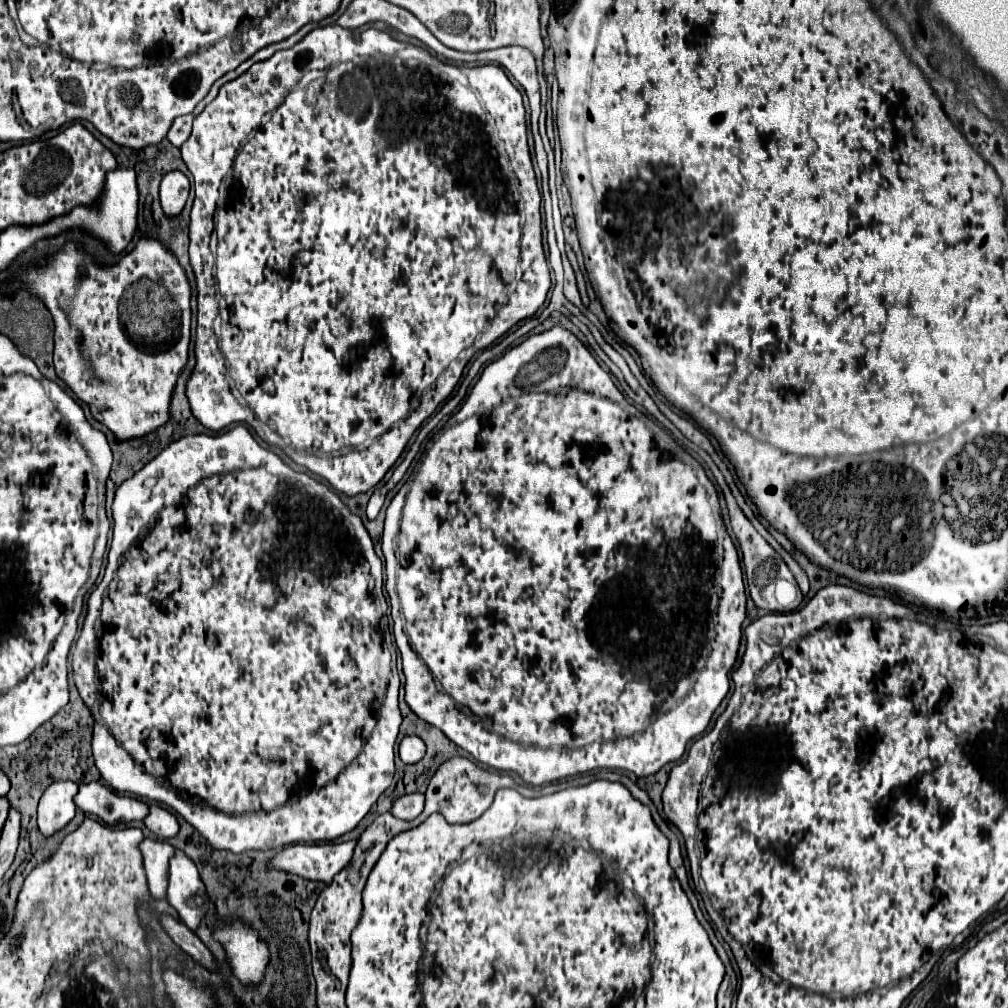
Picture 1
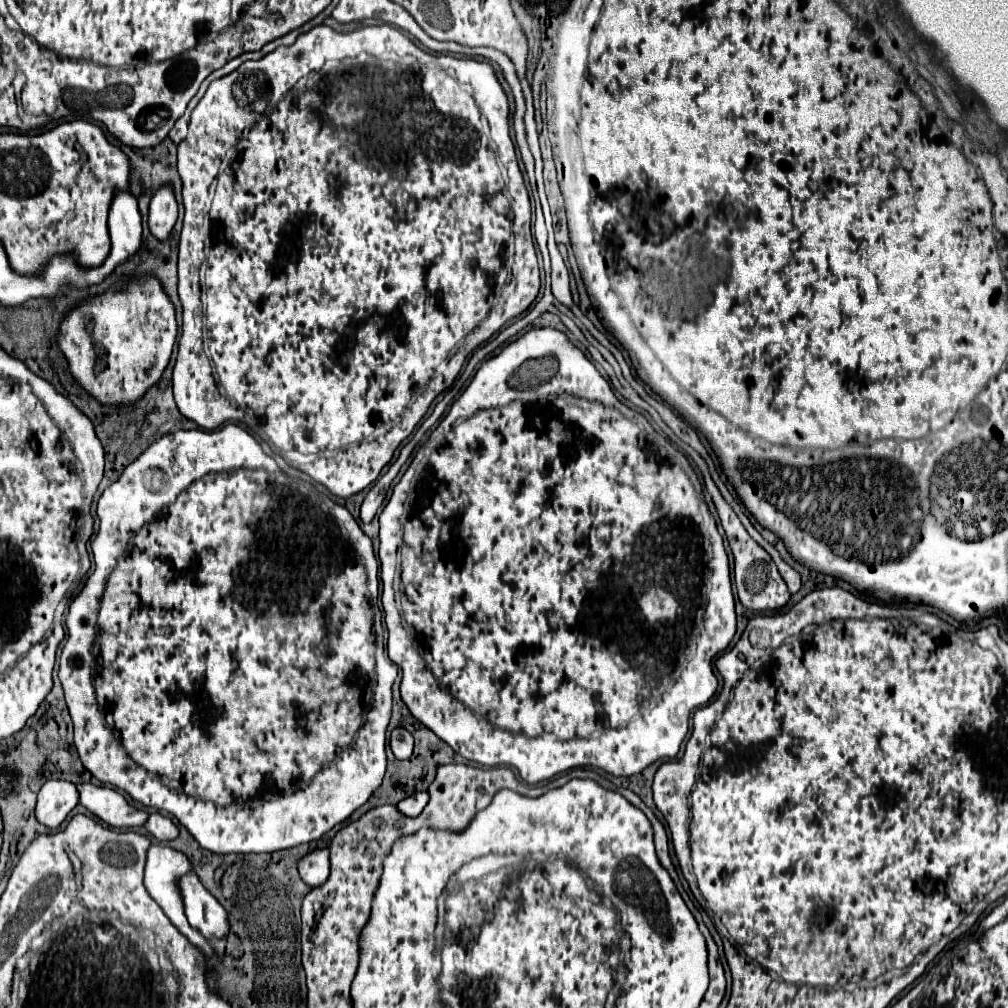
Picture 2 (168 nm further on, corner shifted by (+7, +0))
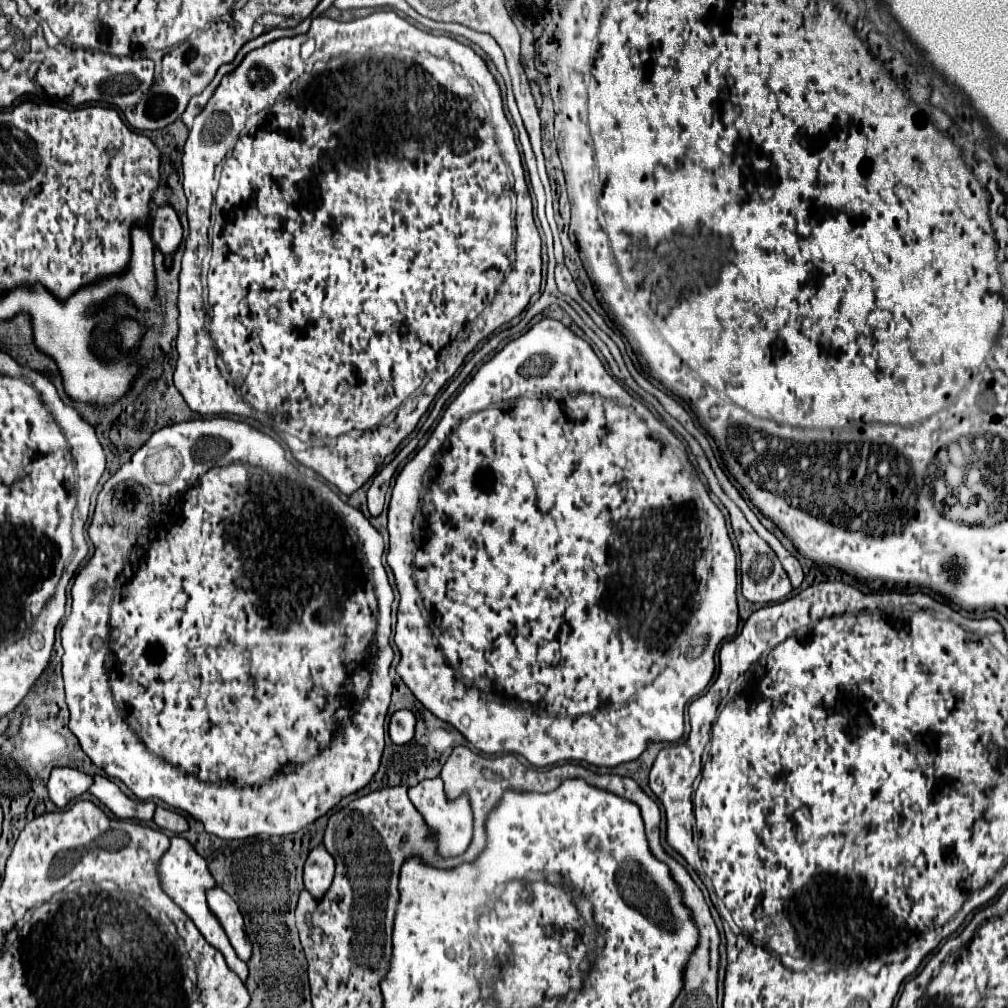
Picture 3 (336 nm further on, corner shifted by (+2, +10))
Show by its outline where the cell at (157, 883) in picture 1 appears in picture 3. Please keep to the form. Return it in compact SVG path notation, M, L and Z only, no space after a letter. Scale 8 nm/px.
M173 836L171 838L171 848L163 854L161 862L159 862L159 874L161 874L161 884L165 888L165 892L173 898L173 902L195 922L195 926L199 928L199 932L205 936L205 940L215 946L223 956L225 956L225 962L227 966L245 982L247 980L247 964L241 962L233 950L233 946L229 944L227 940L227 934L223 930L223 926L217 922L215 914L211 914L209 906L205 906L205 890L209 890L209 886L215 886L215 880L213 876L209 874L209 868L207 868L207 862L201 854L195 852L195 848L181 836Z

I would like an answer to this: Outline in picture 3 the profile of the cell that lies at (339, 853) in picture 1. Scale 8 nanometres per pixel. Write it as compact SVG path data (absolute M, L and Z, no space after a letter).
M323 846L313 848L307 856L307 862L305 862L305 874L303 874L305 890L315 900L321 900L325 896L325 892L329 890L333 876L335 876L333 856L329 852L325 852Z

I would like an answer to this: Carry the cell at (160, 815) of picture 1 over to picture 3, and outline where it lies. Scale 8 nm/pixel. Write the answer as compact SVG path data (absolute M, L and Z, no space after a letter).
M157 806L153 822L161 830L169 830L173 834L183 834L183 832L189 830L189 822L187 822L187 818L183 814L179 814L175 810L169 810L169 808L163 808L163 806Z

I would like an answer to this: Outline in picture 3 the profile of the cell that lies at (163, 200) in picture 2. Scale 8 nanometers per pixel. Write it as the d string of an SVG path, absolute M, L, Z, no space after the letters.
M161 206L157 210L151 226L151 238L155 246L161 250L161 254L165 256L165 264L171 264L173 254L183 240L181 222L171 206Z

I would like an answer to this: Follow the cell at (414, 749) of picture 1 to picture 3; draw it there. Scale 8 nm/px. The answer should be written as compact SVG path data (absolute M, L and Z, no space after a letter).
M397 710L389 720L389 736L395 744L407 744L413 738L415 714L411 710Z

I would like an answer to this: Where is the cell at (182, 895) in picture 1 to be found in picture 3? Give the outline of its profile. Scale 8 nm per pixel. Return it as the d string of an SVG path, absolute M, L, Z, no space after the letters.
M217 886L207 892L207 904L213 910L213 914L217 916L217 920L221 922L221 926L225 928L229 942L235 948L237 956L243 962L247 962L251 958L253 946L249 940L245 940L245 922L243 922L243 916L239 912L235 900Z

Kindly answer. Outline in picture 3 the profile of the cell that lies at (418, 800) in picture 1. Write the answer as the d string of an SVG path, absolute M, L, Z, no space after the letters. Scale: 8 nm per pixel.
M437 776L437 778L421 780L417 786L409 788L409 798L417 808L417 812L423 816L431 834L437 836L437 848L441 856L459 856L469 848L473 838L473 812L467 796L449 800L443 790L443 780Z

